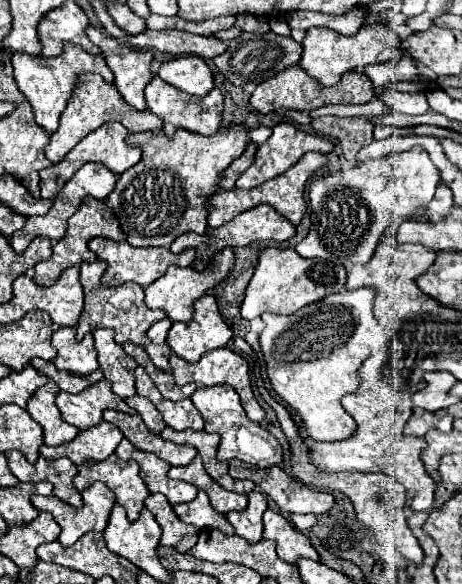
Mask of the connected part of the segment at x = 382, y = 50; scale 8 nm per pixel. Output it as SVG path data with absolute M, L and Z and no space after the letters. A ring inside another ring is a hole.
M380 23L362 25L356 35L340 35L332 29L314 27L306 31L302 41L302 57L300 67L306 69L322 87L332 87L340 81L346 71L362 71L370 63L384 63L384 61L398 61L404 57L404 49L400 45L400 37L386 29Z

